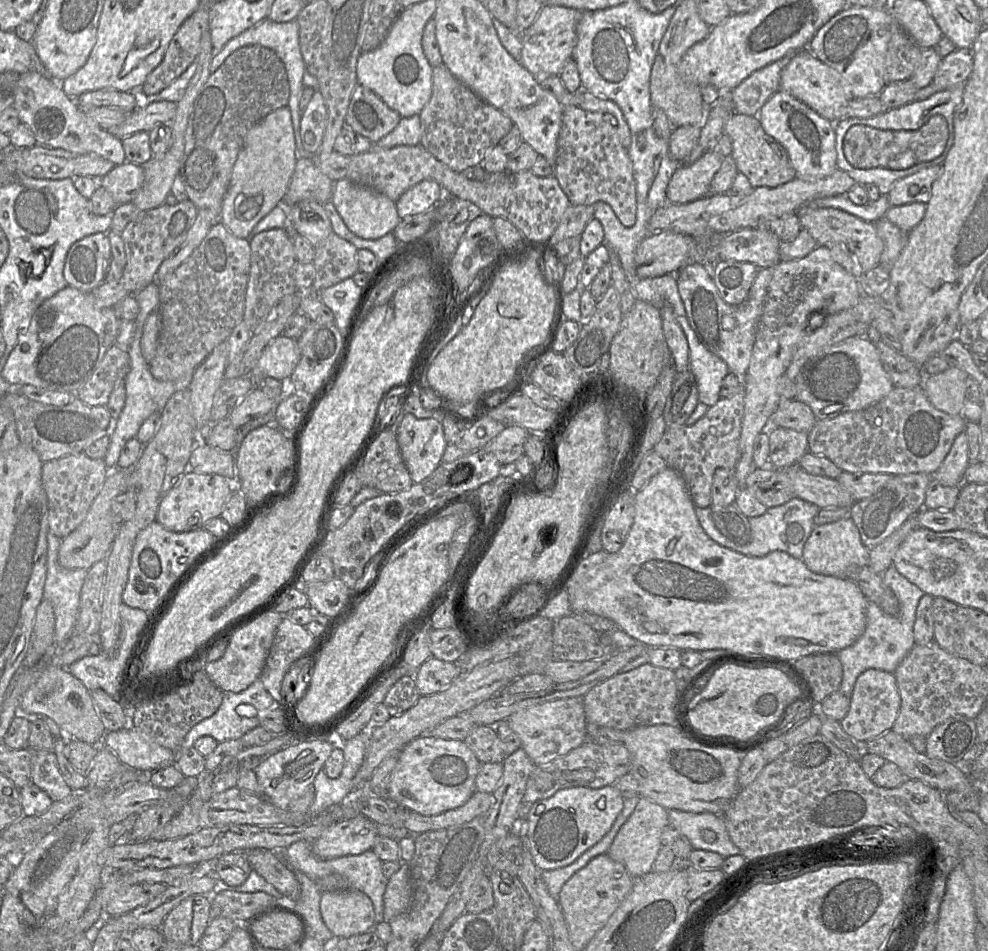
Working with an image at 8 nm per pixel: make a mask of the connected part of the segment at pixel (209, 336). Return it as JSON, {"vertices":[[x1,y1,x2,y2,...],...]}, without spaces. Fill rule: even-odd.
{"vertices":[[216,222,192,254,158,285,160,333,156,354,149,363,158,381,177,381,195,369,212,350,227,340,233,329,243,321,246,288,250,273,251,247,249,239,235,237,222,222]]}

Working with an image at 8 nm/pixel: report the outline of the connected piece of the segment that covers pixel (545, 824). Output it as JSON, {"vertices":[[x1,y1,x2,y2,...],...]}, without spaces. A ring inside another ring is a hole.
{"vertices":[[614,785,593,789,572,787,558,790,548,799,535,802,526,817,526,837,533,861,540,871,563,868,598,843,611,829,623,809,624,799]]}

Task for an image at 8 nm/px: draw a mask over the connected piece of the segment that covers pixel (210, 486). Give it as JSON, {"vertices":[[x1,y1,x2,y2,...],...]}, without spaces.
{"vertices":[[196,472,184,473,161,500,156,521,175,533,202,529,207,521,220,517,233,490,235,488,232,482,221,475]]}

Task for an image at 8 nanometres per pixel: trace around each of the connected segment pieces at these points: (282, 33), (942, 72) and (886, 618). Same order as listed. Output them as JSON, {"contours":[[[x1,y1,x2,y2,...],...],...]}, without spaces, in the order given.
{"contours":[[[268,18,258,23,257,25,245,30,241,34,236,37,230,39,224,47,217,53,213,53,211,62,210,62,210,73,215,72,224,61,236,50,251,45,260,45,266,48,273,50,279,58,284,63,284,66,287,71,288,82,290,86,290,97,288,100,288,107,291,112,292,118,292,126,296,143,296,154,297,161,301,157,306,157,309,154,303,147,302,139,300,135,300,122,301,122,301,112,299,110,299,99,304,88,303,85,303,76,306,70,305,63,303,61,303,57,300,51,300,43,299,43,299,23,297,19,289,21,289,22,274,22]],[[956,49,941,59,934,79,929,85,934,85,937,91,943,91,963,84,970,76,972,68,971,50]],[[891,564,881,574,883,581,894,592,899,601,897,616,891,616,873,602,868,602,866,609,866,628,864,633,850,646,836,652,843,666,843,678,839,691,851,697,858,676,868,669,878,669,894,673,903,659,915,646,914,623,920,598,925,594,917,585,910,582]]]}

